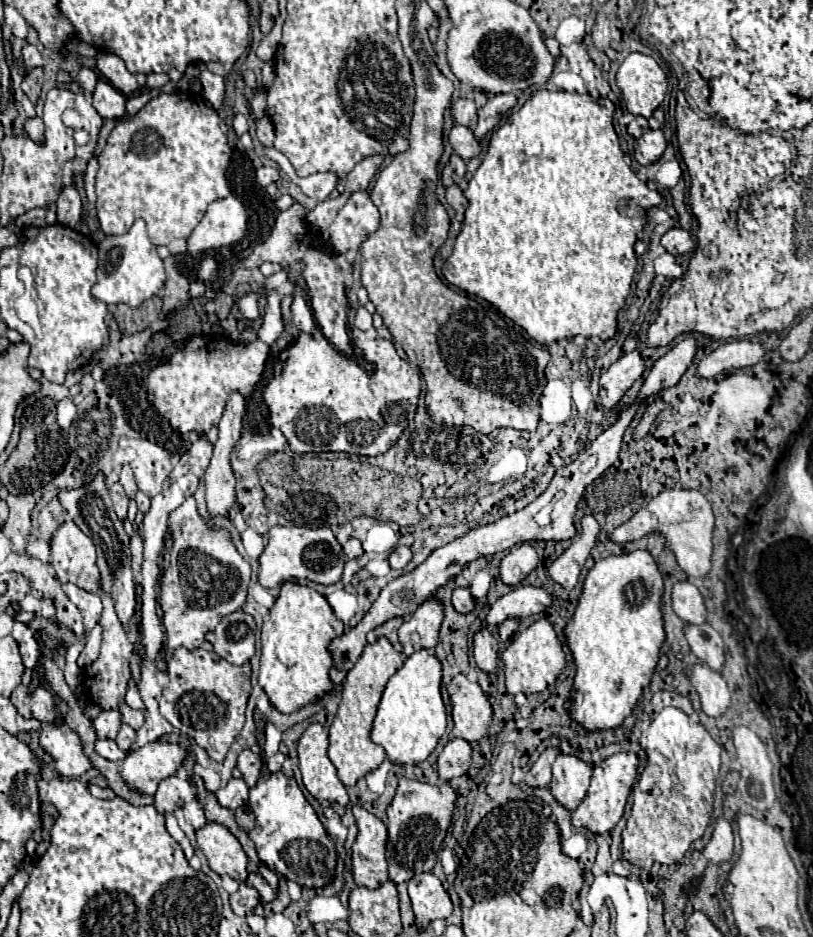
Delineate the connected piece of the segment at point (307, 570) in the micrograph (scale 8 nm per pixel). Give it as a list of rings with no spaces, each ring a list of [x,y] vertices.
[[[272,527],[270,541],[260,555],[260,571],[258,581],[262,587],[272,589],[288,579],[308,579],[322,585],[332,585],[342,579],[344,569],[344,553],[334,533],[328,527]]]

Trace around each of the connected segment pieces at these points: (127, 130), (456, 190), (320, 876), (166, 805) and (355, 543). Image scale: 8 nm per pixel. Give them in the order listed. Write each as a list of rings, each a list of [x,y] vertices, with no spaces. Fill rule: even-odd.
[[[192,91],[188,93],[160,93],[158,97],[150,99],[138,113],[134,119],[130,121],[124,121],[120,125],[114,127],[114,131],[110,133],[108,137],[108,143],[106,143],[106,149],[100,153],[98,157],[98,163],[100,163],[100,169],[98,169],[98,175],[96,175],[96,211],[98,211],[98,221],[100,221],[100,227],[104,231],[104,235],[124,235],[130,231],[130,227],[134,225],[136,219],[144,219],[146,225],[148,225],[148,235],[150,235],[150,241],[154,245],[170,245],[170,241],[174,239],[188,239],[190,233],[194,231],[194,227],[200,223],[200,219],[204,217],[204,211],[206,207],[216,201],[216,199],[222,199],[222,197],[228,197],[230,195],[230,187],[228,187],[228,181],[226,181],[226,169],[228,169],[228,163],[230,163],[230,147],[228,147],[228,139],[226,139],[226,133],[228,133],[228,127],[226,123],[218,117],[218,113],[208,107],[204,103],[204,99]]]
[[[450,185],[446,189],[446,201],[454,207],[454,211],[458,213],[458,217],[464,215],[464,211],[468,207],[468,199],[464,197],[464,193],[462,193],[462,189],[458,185]]]
[[[282,771],[272,773],[268,779],[260,777],[258,783],[250,789],[248,809],[256,817],[256,827],[248,831],[248,837],[256,843],[260,865],[266,865],[268,869],[280,873],[284,879],[296,881],[304,889],[320,889],[334,879],[338,863],[334,841],[326,833],[314,807],[306,801],[294,777],[286,777]],[[302,841],[316,841],[316,857],[312,857],[312,853],[310,857],[306,855]],[[310,859],[316,859],[318,863],[308,863]]]
[[[174,775],[162,781],[162,785],[158,785],[158,791],[154,795],[154,807],[158,809],[158,813],[174,813],[192,799],[194,799],[194,789],[190,781]]]
[[[350,537],[350,539],[344,543],[344,553],[346,553],[350,559],[356,559],[356,557],[360,557],[360,555],[364,553],[364,549],[362,549],[362,543],[360,543],[358,539]]]

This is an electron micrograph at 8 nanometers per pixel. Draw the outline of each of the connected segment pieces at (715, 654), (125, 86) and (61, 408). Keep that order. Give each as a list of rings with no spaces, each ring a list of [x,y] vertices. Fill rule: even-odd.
[[[702,623],[702,625],[688,625],[686,627],[686,641],[692,649],[692,653],[706,663],[712,671],[722,671],[724,669],[724,659],[726,659],[726,651],[724,651],[724,641],[720,637],[720,633],[716,629],[712,629],[712,625]]]
[[[100,53],[100,55],[98,55],[98,71],[100,71],[116,89],[120,89],[124,95],[130,95],[132,91],[141,89],[146,84],[147,75],[142,73],[132,75],[132,73],[126,69],[124,61],[122,61],[118,55],[114,55],[114,53]]]
[[[62,399],[58,405],[58,425],[62,427],[62,431],[68,431],[74,417],[76,417],[76,405],[72,403],[72,399]]]

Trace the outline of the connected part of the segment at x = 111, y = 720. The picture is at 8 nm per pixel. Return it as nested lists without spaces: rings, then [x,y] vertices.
[[[102,711],[94,721],[98,739],[116,739],[116,733],[120,729],[120,711]]]

